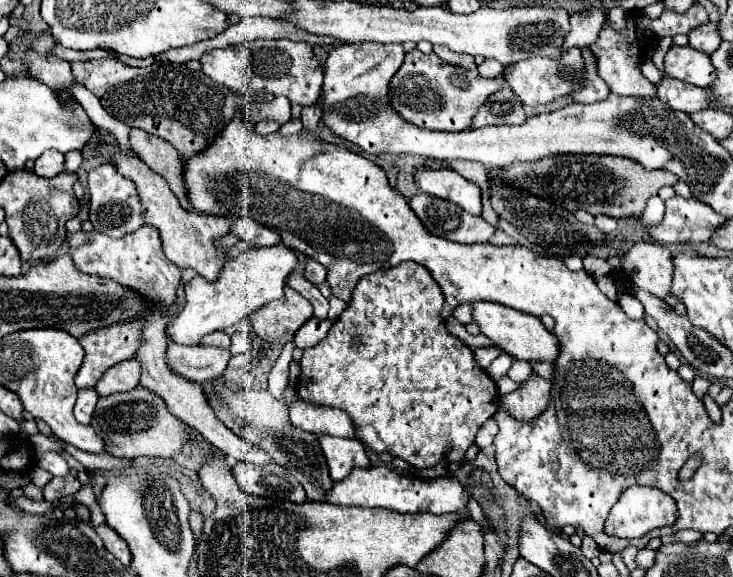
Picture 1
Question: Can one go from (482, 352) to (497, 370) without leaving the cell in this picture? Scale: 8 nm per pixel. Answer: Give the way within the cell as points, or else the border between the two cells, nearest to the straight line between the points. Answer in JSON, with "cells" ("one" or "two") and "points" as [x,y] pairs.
{"cells":"two","points":[[487,370],[491,366],[491,363],[502,352]]}

